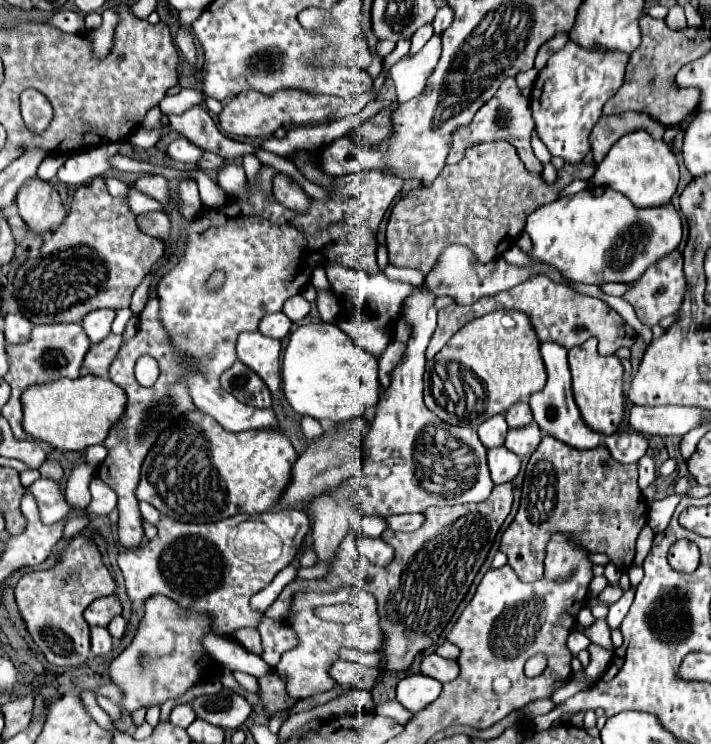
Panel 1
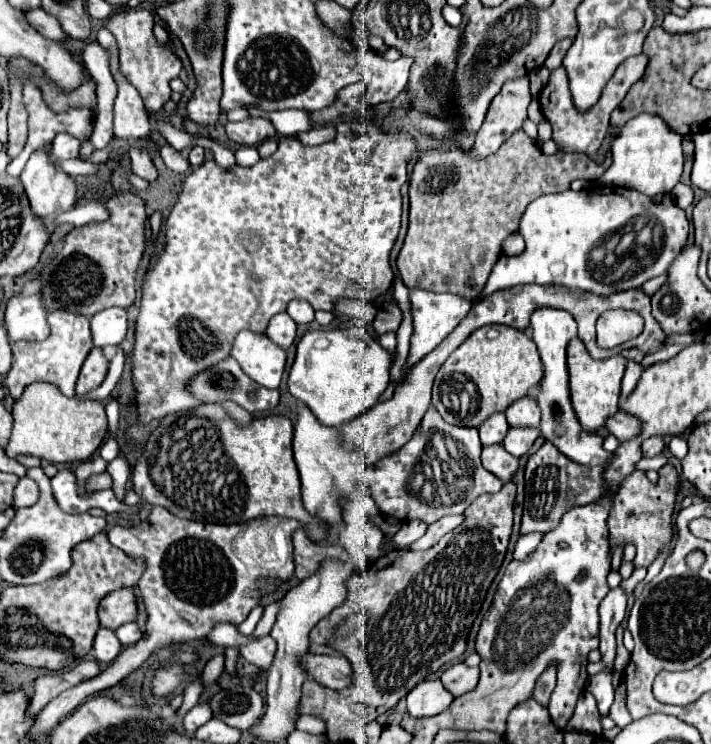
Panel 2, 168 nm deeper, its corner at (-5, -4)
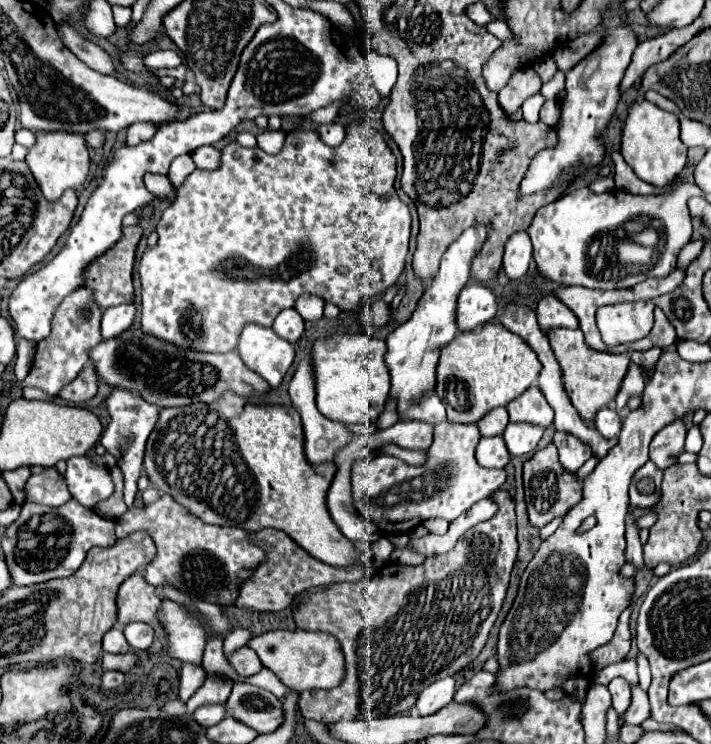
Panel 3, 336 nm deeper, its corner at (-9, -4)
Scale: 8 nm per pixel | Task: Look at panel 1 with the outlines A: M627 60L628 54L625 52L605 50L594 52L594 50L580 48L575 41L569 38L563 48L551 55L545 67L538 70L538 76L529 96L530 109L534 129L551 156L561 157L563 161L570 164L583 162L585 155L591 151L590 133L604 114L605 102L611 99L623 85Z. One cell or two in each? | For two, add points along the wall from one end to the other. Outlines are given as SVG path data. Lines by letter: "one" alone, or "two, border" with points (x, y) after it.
A: one

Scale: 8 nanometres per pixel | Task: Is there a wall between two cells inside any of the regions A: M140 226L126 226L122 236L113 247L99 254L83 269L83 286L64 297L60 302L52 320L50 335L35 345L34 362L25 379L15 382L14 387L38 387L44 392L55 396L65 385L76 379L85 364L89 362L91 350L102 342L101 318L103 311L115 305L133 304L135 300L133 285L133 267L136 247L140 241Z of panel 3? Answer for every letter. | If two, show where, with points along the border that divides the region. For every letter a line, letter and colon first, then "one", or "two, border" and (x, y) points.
A: two, border (83, 286), (89, 290), (92, 300), (102, 312)

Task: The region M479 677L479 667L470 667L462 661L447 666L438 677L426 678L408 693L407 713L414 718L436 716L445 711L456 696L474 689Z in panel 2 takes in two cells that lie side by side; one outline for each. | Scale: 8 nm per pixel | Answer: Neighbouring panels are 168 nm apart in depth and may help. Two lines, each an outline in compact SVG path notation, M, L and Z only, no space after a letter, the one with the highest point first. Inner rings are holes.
M462 661L443 668L440 675L438 675L444 687L452 693L453 697L468 693L468 691L474 689L475 685L478 684L479 677L479 667L470 667Z
M438 677L427 679L414 686L405 697L407 713L414 718L436 716L445 711L455 697Z

